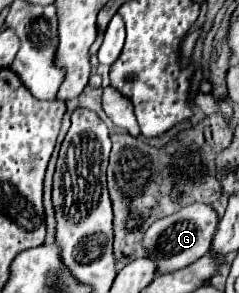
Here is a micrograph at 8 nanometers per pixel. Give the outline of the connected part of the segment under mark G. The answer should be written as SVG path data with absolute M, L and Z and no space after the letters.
M192 204L168 218L156 220L144 234L142 242L144 242L144 248L148 250L148 256L154 258L154 262L158 262L158 274L174 272L174 270L186 268L188 264L202 258L206 252L210 252L216 226L218 226L218 214L212 206Z

